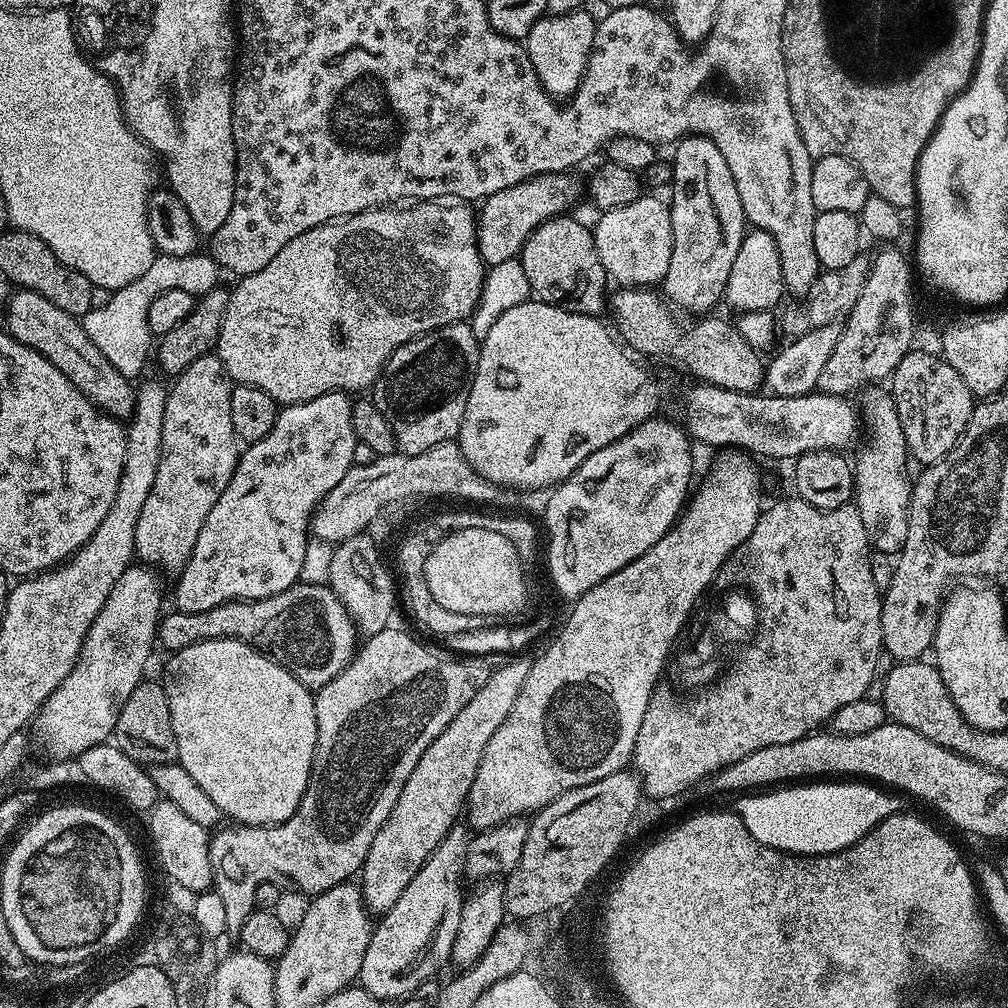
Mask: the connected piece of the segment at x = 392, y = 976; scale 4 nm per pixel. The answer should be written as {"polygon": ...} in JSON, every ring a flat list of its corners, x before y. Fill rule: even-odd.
{"polygon":[[457,822,446,838,442,838,434,854,426,858,422,870,410,878,410,886,402,890,402,898,375,921,370,946,366,946,366,958,362,958,358,984,376,1000,396,1002,413,995,437,975,435,972,444,963,451,961,466,899,466,892,460,889,460,875,463,877,466,872,469,841,469,825]]}

